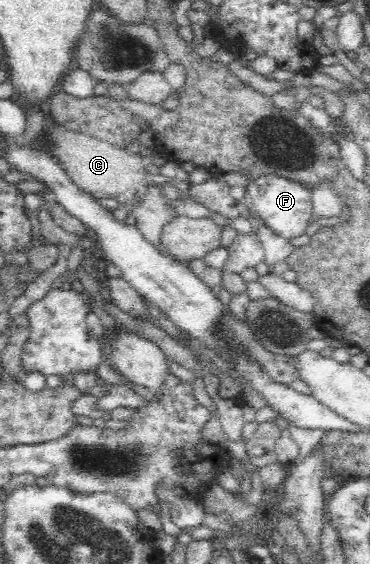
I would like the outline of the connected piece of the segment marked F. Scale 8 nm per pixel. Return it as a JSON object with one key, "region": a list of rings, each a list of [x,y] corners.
{"region":[[[262,175],[250,181],[246,186],[244,204],[250,214],[272,229],[284,239],[294,239],[306,234],[307,227],[314,220],[310,189],[304,184],[276,175]]]}

